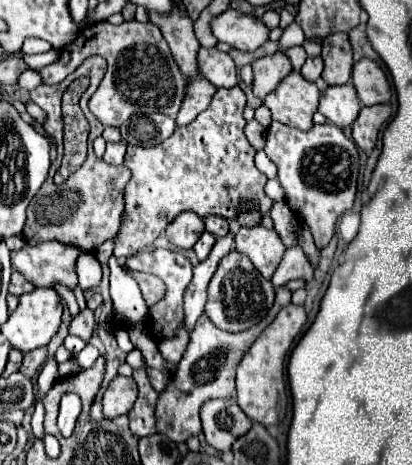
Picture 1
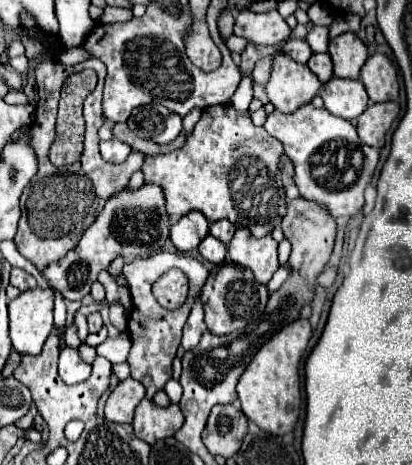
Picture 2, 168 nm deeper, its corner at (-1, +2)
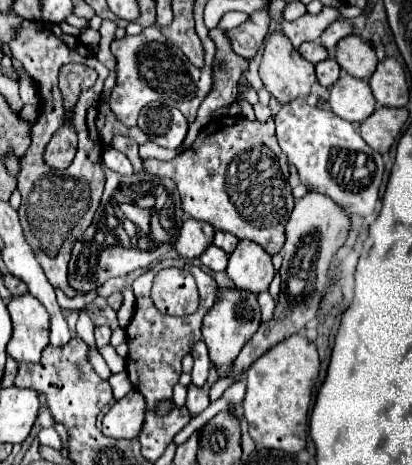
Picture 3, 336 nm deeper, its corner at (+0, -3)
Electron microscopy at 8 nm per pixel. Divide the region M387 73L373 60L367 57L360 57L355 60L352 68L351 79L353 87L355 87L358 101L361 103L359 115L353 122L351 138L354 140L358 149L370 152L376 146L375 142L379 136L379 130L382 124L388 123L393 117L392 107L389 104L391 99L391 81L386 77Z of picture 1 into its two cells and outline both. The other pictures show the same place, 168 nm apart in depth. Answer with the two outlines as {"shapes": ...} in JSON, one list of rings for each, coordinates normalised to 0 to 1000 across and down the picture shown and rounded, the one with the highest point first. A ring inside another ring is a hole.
{"shapes":[[[[874,123],[862,129],[850,174],[876,228],[944,222],[951,185],[937,163],[939,157],[898,125]]],[[[944,222],[913,224],[913,228],[876,228],[871,247],[857,262],[852,297],[869,320],[898,327],[913,314],[927,267],[942,265],[954,252],[951,230]]]]}

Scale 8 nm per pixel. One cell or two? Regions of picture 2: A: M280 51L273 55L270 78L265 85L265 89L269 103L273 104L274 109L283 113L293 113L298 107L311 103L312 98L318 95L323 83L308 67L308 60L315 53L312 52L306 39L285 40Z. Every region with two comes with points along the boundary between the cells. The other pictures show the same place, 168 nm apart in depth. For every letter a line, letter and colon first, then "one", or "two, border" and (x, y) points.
A: two, border (281, 52), (287, 53), (295, 61), (306, 64)

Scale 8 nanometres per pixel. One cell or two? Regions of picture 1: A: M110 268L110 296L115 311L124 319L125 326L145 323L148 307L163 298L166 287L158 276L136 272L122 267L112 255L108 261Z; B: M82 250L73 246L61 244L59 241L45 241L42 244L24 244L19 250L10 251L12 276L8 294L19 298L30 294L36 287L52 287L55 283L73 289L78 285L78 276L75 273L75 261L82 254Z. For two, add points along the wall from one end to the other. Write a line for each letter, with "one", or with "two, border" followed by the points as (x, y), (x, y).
A: two, border (123, 267), (122, 269), (136, 282), (147, 307)
B: two, border (12, 271), (19, 271), (35, 287)

